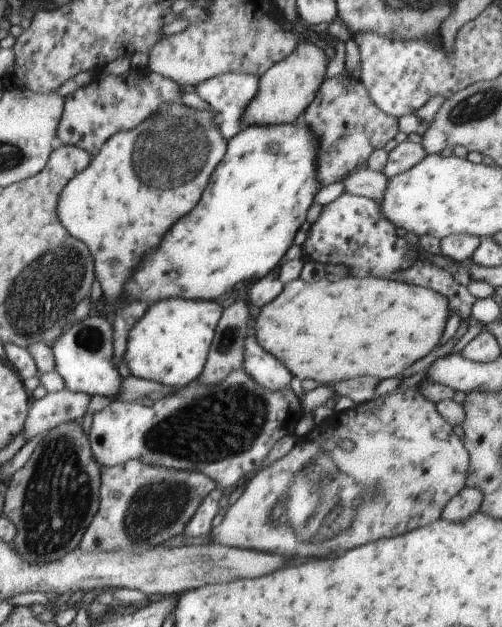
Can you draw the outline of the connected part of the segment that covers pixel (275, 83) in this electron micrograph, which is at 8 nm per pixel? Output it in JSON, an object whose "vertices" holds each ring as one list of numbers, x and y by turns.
{"vertices":[[298,44,287,58,260,76,259,90,245,109,242,125,278,125,299,120,326,79,325,70,329,62,327,54,318,44]]}

